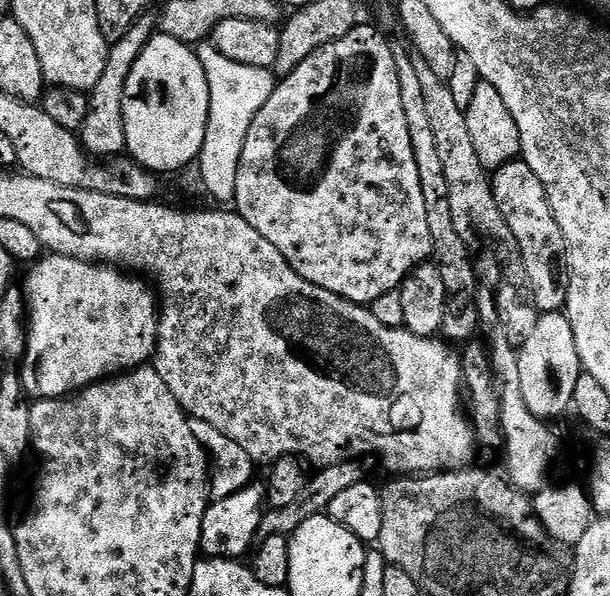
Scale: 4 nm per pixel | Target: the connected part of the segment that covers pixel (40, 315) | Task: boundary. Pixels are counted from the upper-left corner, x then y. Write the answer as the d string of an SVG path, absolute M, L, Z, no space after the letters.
M51 253L33 262L30 270L26 286L26 342L20 363L24 364L18 368L20 386L29 396L63 399L81 387L89 387L117 373L143 367L153 358L158 299L143 278L133 277L111 265L85 263L82 259Z

